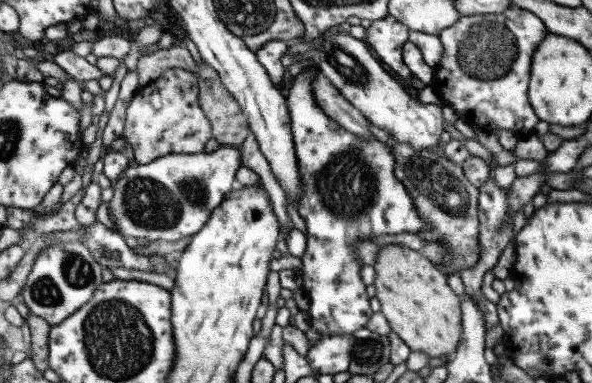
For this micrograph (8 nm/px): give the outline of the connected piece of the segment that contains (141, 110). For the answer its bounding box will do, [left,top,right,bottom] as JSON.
[124,67,212,164]

